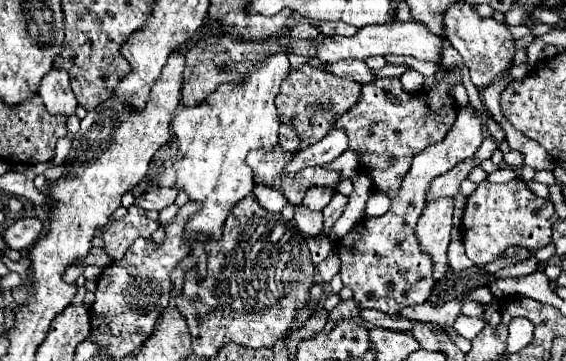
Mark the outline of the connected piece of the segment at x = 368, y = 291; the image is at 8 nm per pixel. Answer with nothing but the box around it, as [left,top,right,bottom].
[334,107,482,315]

